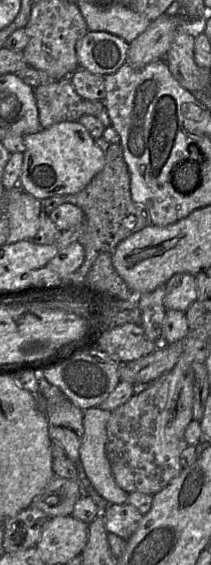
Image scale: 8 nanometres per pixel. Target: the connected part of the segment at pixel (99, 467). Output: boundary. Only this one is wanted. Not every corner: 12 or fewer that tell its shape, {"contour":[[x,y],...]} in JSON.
{"contour":[[84,411],[78,463],[108,504],[125,504],[105,449],[110,411]]}

